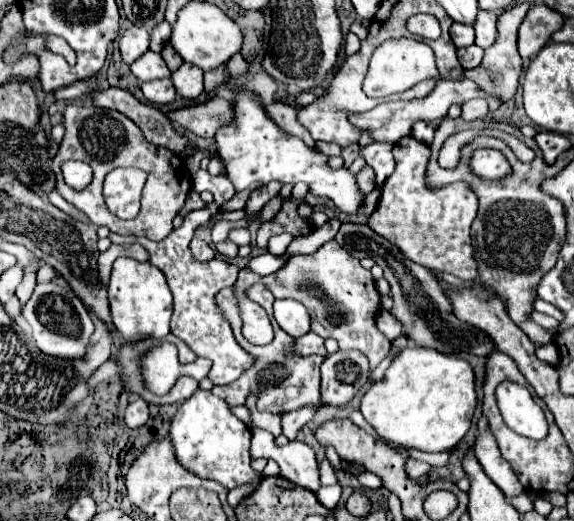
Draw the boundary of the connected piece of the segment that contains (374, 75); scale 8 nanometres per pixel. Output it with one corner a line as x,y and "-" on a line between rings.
399,38
399,40
385,40
371,56
369,62
369,72
367,78
363,82
363,90
367,96
371,98
385,98
397,92
405,92
411,86
415,86
421,80
441,80
437,66
435,66
435,56
433,50
419,40
411,40
411,38

